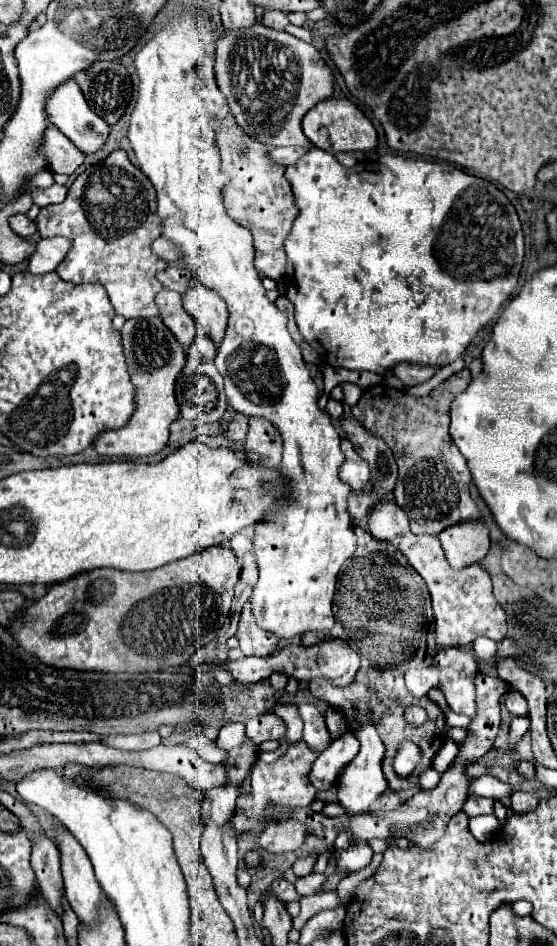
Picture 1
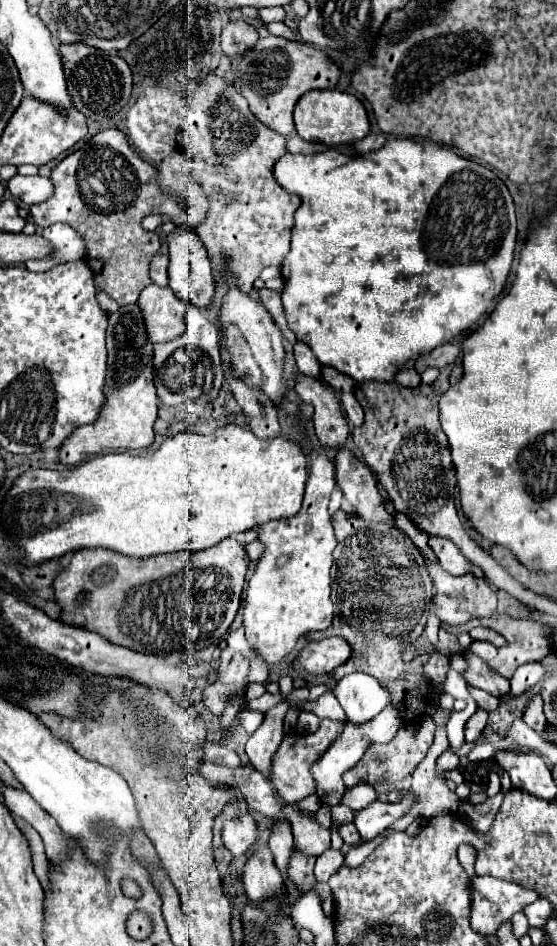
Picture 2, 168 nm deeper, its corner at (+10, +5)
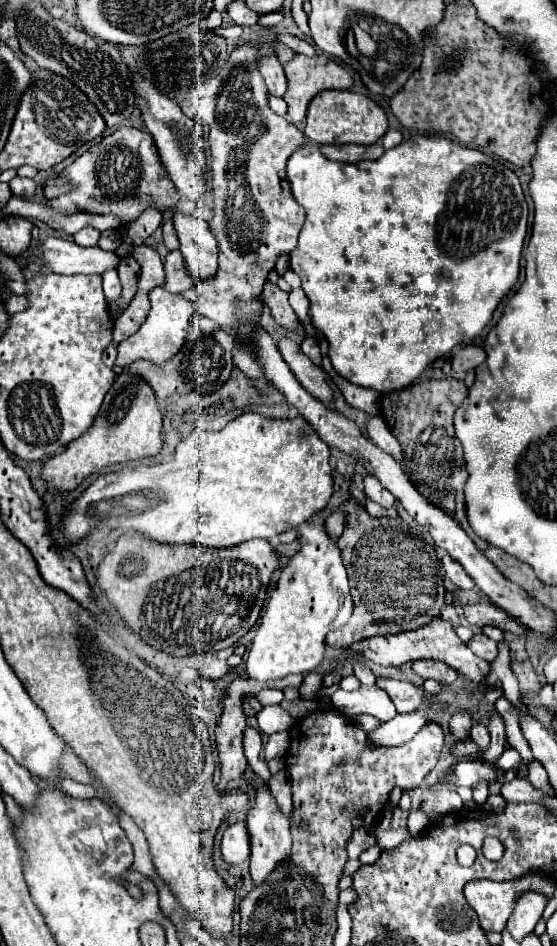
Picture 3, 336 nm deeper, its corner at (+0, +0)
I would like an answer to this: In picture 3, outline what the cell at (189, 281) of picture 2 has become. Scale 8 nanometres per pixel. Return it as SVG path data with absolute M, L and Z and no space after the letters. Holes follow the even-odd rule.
M173 215L175 231L179 237L179 251L185 259L187 271L195 283L213 281L217 275L217 241L209 229L209 223L191 215Z

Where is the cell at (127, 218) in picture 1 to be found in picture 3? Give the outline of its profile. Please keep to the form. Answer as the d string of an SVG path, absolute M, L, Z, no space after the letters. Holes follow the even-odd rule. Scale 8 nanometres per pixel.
M119 127L109 137L103 137L89 151L79 155L71 165L67 165L59 175L63 175L71 189L65 195L47 199L47 205L59 213L97 213L97 215L117 215L121 219L121 229L135 221L145 209L157 209L161 213L177 207L181 195L171 181L169 173L163 169L161 157L147 131L135 127Z

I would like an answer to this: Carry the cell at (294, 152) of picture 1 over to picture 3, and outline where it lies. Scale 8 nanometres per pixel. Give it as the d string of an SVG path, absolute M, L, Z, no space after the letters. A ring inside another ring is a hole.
M321 145L321 153L331 161L343 161L343 163L357 163L365 159L377 159L383 155L381 145Z

